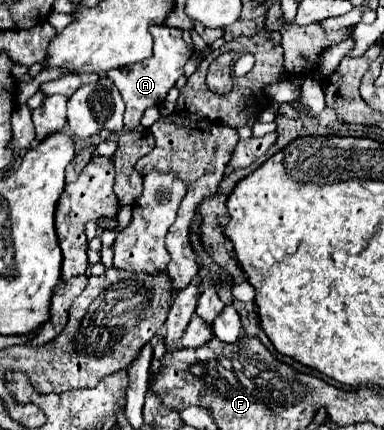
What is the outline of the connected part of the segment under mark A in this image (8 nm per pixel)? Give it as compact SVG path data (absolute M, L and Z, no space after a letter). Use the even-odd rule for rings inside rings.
M151 24L149 28L155 48L153 48L153 56L127 66L127 68L119 68L115 72L107 72L107 78L113 80L113 84L119 88L123 102L125 102L125 128L127 130L135 130L141 124L143 112L151 106L161 106L165 102L167 92L175 86L175 82L183 76L183 66L191 56L191 50L187 48L185 40L183 40L183 30L179 28L171 28L165 24Z

